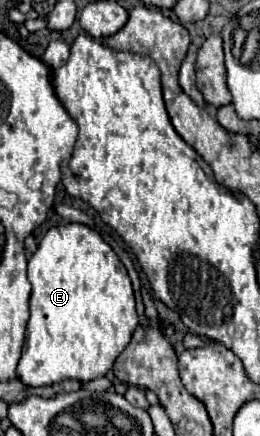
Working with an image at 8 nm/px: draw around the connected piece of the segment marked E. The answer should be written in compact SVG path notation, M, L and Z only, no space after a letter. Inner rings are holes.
M70 222L54 226L44 234L38 250L28 260L28 280L32 284L30 320L22 358L16 368L18 378L28 386L48 386L62 380L88 382L104 376L138 326L132 282L112 246L86 224Z

